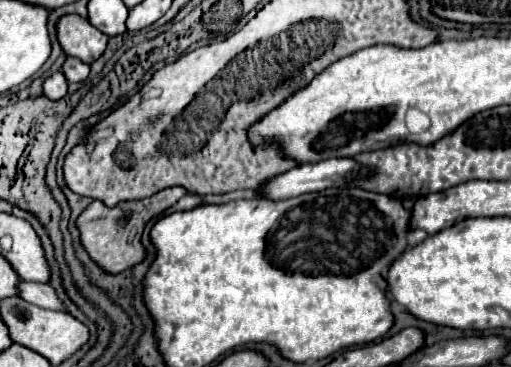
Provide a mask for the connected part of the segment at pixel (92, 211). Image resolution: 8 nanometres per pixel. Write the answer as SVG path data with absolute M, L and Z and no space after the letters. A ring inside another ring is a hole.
M173 186L173 188L161 190L161 192L153 194L151 198L145 198L145 200L121 202L115 208L107 208L103 202L93 200L75 220L75 226L79 230L79 238L81 238L81 246L91 256L91 260L97 266L101 266L103 272L107 272L107 274L125 272L145 258L145 250L141 246L141 234L143 234L145 224L153 216L163 214L167 208L171 208L185 194L187 194L185 188Z

